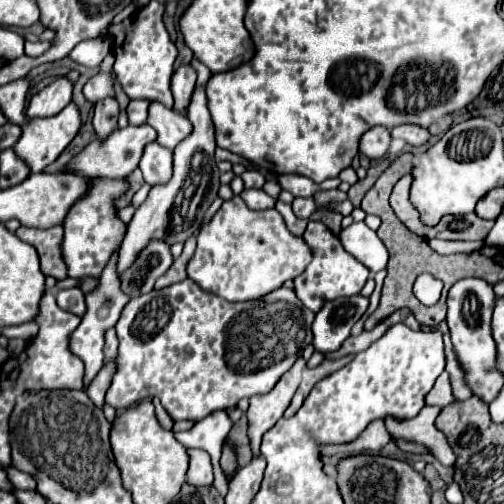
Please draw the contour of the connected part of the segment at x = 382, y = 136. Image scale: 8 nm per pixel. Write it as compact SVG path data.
M372 127L360 139L360 153L368 155L370 159L382 159L390 149L390 131L386 127Z

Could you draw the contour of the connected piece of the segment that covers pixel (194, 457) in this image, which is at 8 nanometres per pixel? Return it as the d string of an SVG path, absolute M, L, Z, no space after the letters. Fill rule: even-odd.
M188 449L188 455L190 455L188 483L194 487L210 487L214 483L210 455L202 449Z

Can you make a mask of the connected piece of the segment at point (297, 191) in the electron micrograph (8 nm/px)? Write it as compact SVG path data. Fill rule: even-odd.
M280 175L278 183L282 189L290 191L294 197L312 197L318 191L326 191L326 189L336 189L340 185L340 179L326 179L324 183L314 183L302 175Z

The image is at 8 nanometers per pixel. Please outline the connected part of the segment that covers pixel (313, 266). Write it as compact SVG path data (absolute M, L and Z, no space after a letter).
M308 221L308 227L304 231L304 239L312 249L312 261L306 267L306 271L302 275L298 275L298 279L294 279L294 291L298 295L298 299L314 313L318 313L322 309L322 305L326 301L334 301L338 297L348 297L348 295L358 295L364 287L364 283L370 277L370 269L366 265L362 265L354 255L350 255L338 235L334 235L324 223L320 221Z

